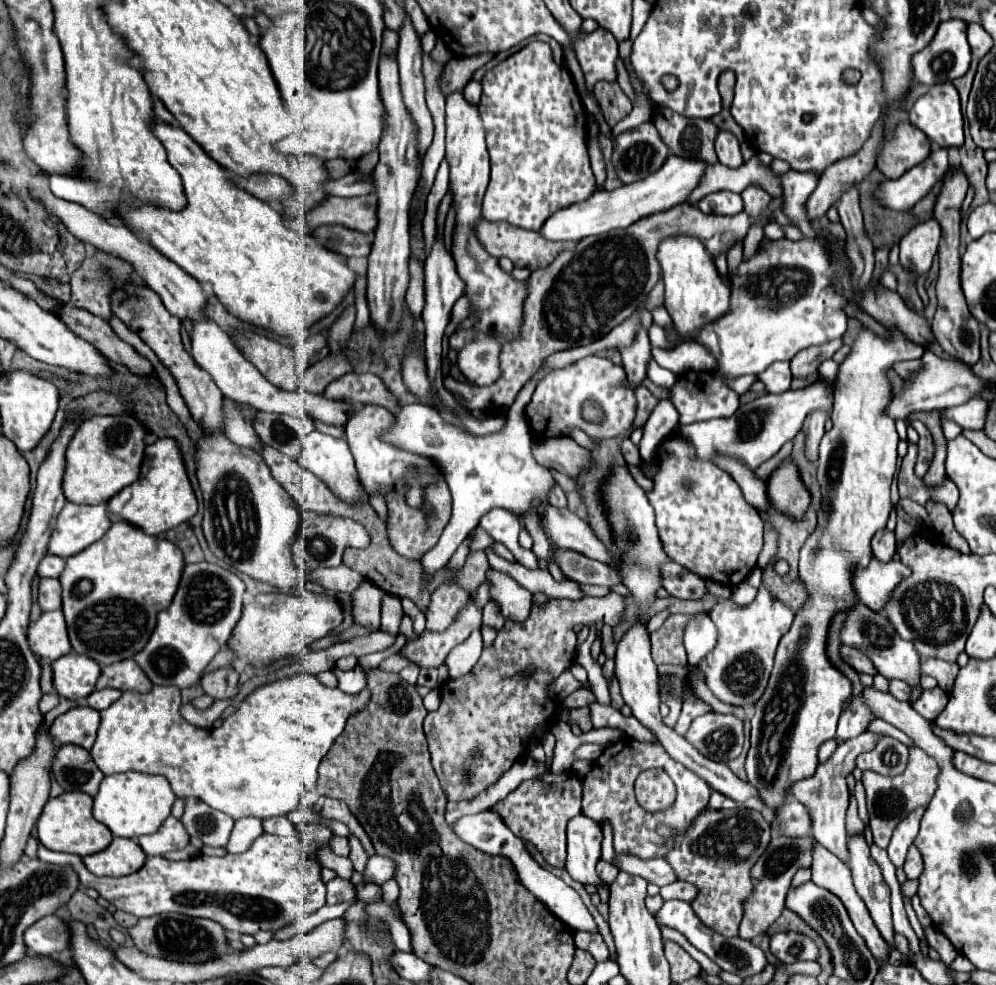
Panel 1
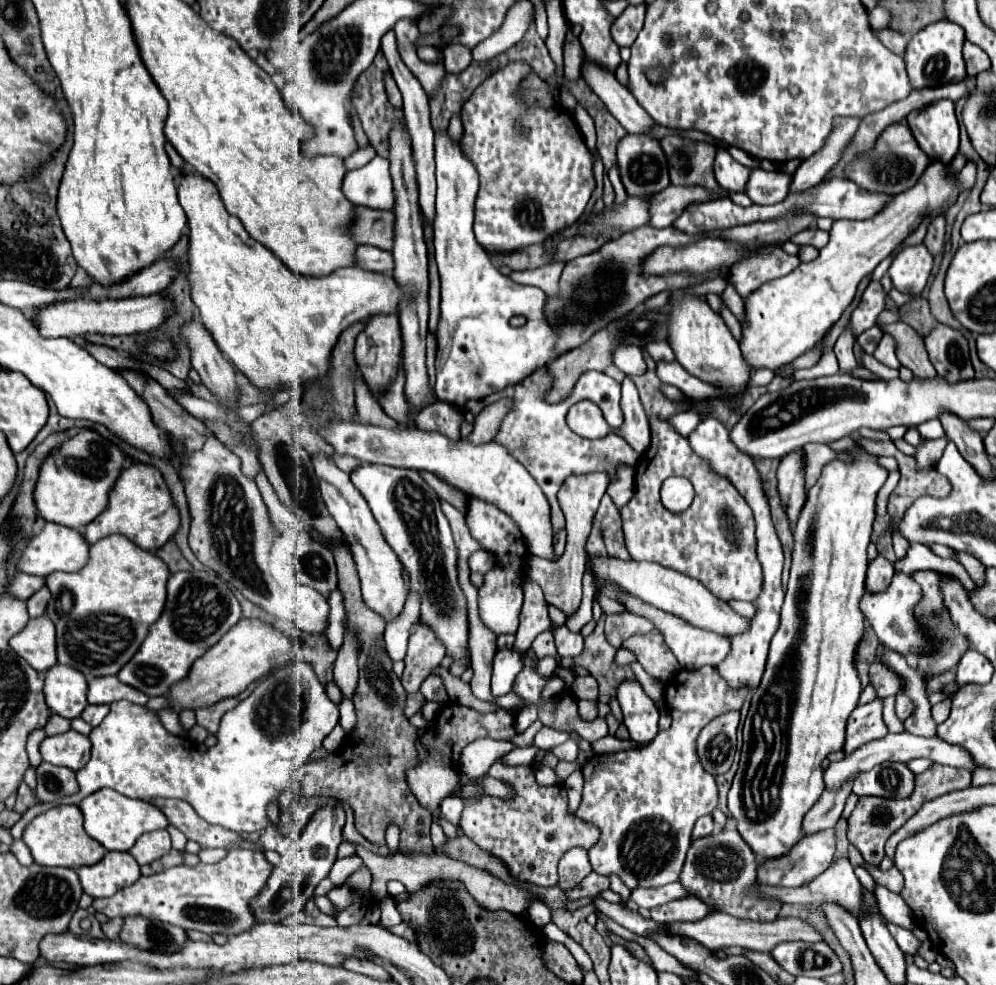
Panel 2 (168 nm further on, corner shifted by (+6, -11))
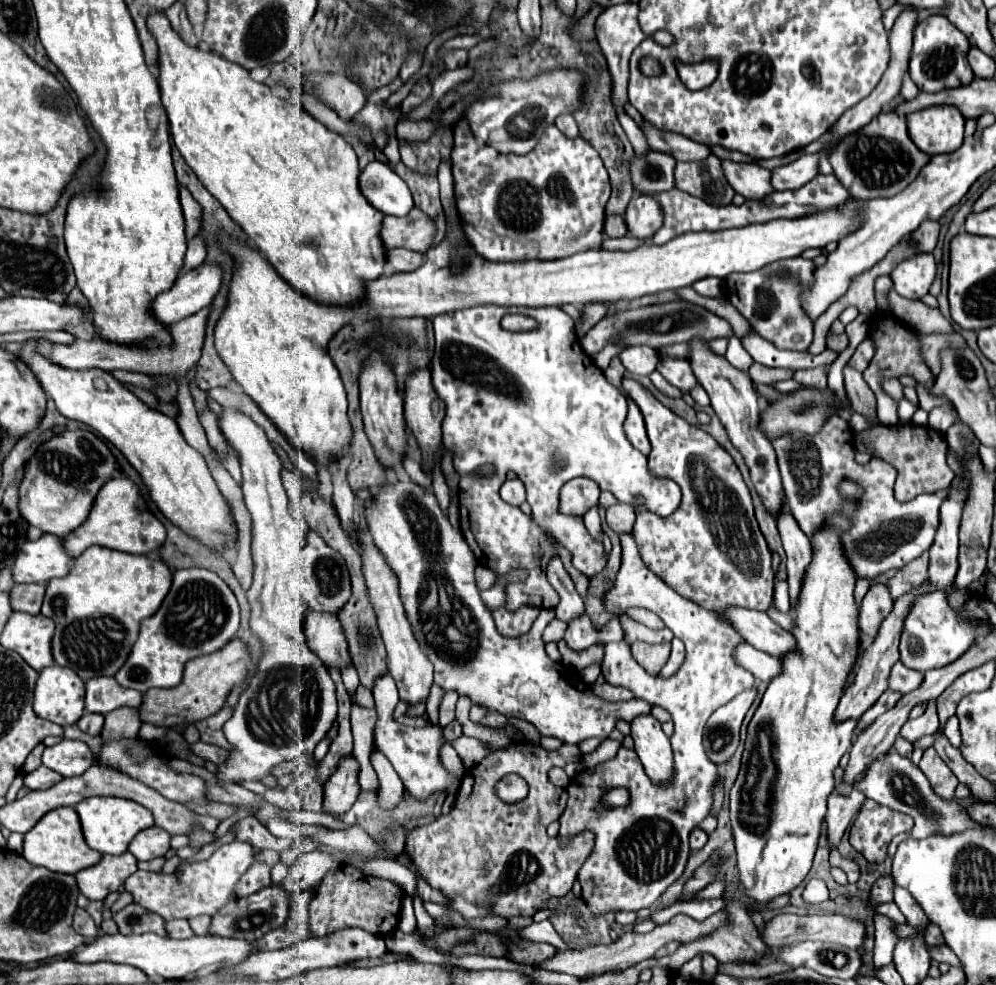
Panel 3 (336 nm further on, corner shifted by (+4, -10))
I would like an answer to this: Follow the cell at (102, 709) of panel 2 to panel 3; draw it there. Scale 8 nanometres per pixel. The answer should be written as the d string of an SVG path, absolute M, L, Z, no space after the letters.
M83 714L81 716L81 720L77 722L77 726L83 730L83 732L87 732L87 734L91 734L91 736L99 736L101 734L101 730L103 730L103 716L101 714Z

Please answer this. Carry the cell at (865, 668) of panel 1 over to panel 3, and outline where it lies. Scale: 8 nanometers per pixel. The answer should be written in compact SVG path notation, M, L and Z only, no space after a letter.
M897 662L893 666L891 676L889 676L889 688L895 692L901 692L901 694L917 690L921 686L921 682L923 682L923 674L917 670L905 668L901 662Z

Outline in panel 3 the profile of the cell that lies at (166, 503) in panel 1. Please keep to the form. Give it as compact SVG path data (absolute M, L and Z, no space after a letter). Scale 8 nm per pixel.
M113 478L99 490L87 520L63 538L63 546L67 554L71 554L71 558L77 558L89 546L103 546L127 554L147 554L151 550L157 550L163 544L165 536L167 532L163 524L147 512L137 486L129 478Z

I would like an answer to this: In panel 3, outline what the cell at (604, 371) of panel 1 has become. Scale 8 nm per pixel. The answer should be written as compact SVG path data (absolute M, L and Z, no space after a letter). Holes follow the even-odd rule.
M475 306L475 308L467 308L467 310L457 310L453 314L439 314L435 320L433 320L433 328L435 328L435 354L433 354L433 364L431 364L431 384L437 392L437 396L445 402L445 420L443 420L443 446L447 446L447 450L453 454L453 466L455 466L455 472L461 476L459 480L459 520L461 520L461 532L467 540L467 544L471 546L477 562L481 566L487 566L491 568L497 576L503 576L511 570L517 570L517 568L525 568L529 572L529 578L527 582L515 582L515 584L509 584L505 594L507 594L507 608L509 610L517 610L519 606L523 604L529 604L529 606L537 606L537 608L555 608L559 604L559 594L557 590L547 582L547 564L549 560L553 560L557 556L557 546L563 546L567 548L571 554L573 554L573 566L587 574L587 578L593 578L597 576L605 564L607 564L607 554L605 554L605 548L601 542L597 542L587 530L585 530L585 524L583 524L583 518L571 518L569 514L563 514L559 510L559 490L565 482L569 482L571 478L575 476L591 476L599 486L601 490L609 490L615 494L615 498L623 504L629 504L633 510L637 510L639 506L647 508L647 512L653 512L653 514L659 514L659 516L669 516L677 510L679 502L681 502L681 490L679 486L673 482L673 480L667 480L667 478L657 478L653 474L649 474L649 466L647 466L647 456L643 456L639 450L635 450L631 446L631 442L627 440L625 432L623 432L623 422L625 422L625 416L627 416L627 398L613 386L605 380L603 372L595 366L593 358L589 358L587 354L583 354L583 348L575 336L575 322L571 320L569 314L565 314L561 308L557 306L543 306L543 308L529 308L529 307L504 307L504 306ZM505 314L523 314L523 316L533 316L537 322L539 322L539 328L537 330L531 330L531 332L521 332L521 334L515 334L515 332L507 332L501 328L501 316ZM483 464L493 464L495 466L495 476L491 478L479 478L475 476L475 470ZM513 470L519 480L525 484L525 490L527 490L527 502L531 506L531 515L527 515L521 511L519 507L505 504L499 496L499 488L501 484L505 482L505 474Z

